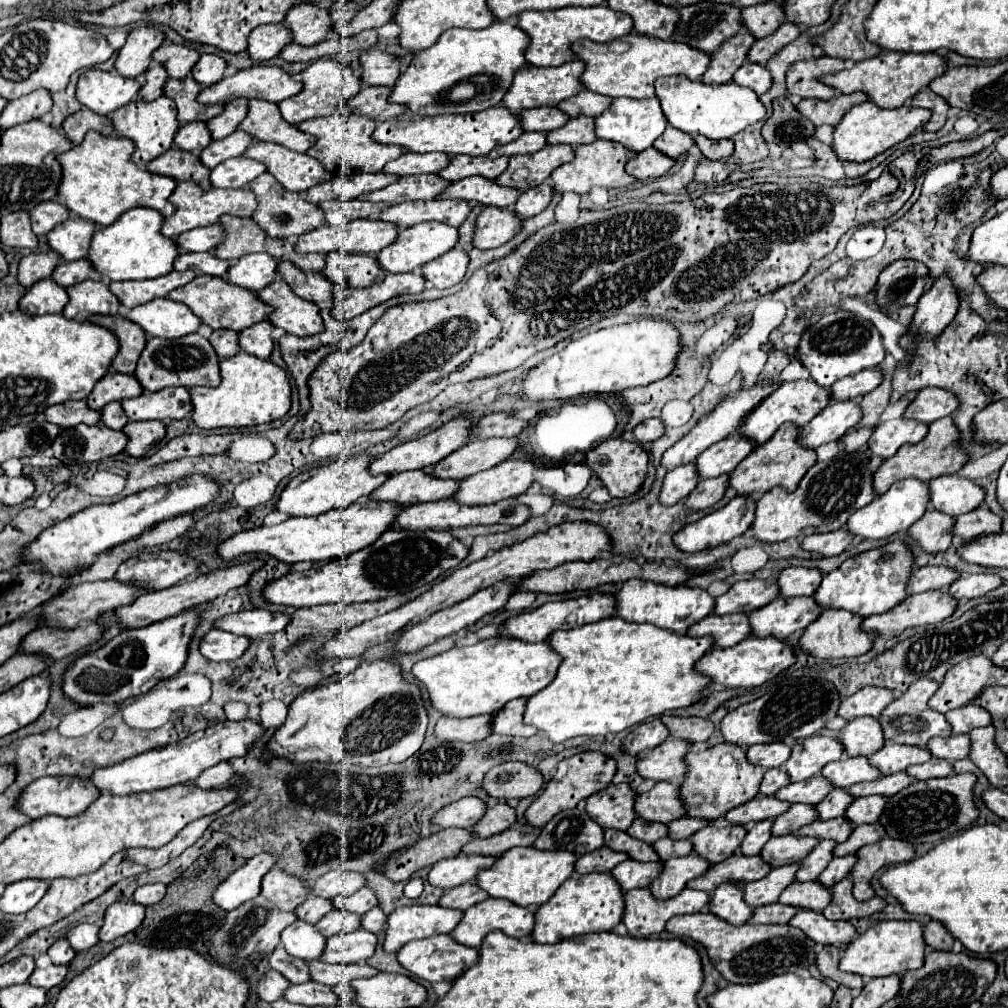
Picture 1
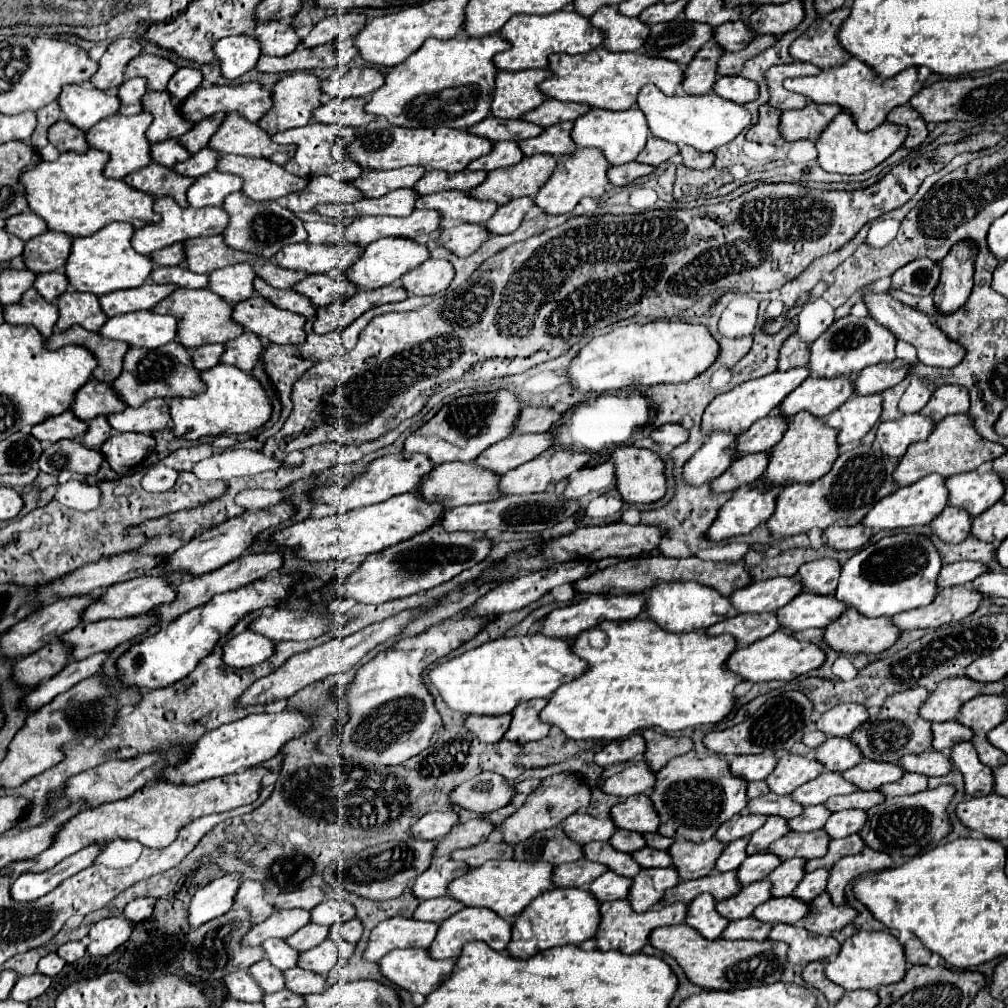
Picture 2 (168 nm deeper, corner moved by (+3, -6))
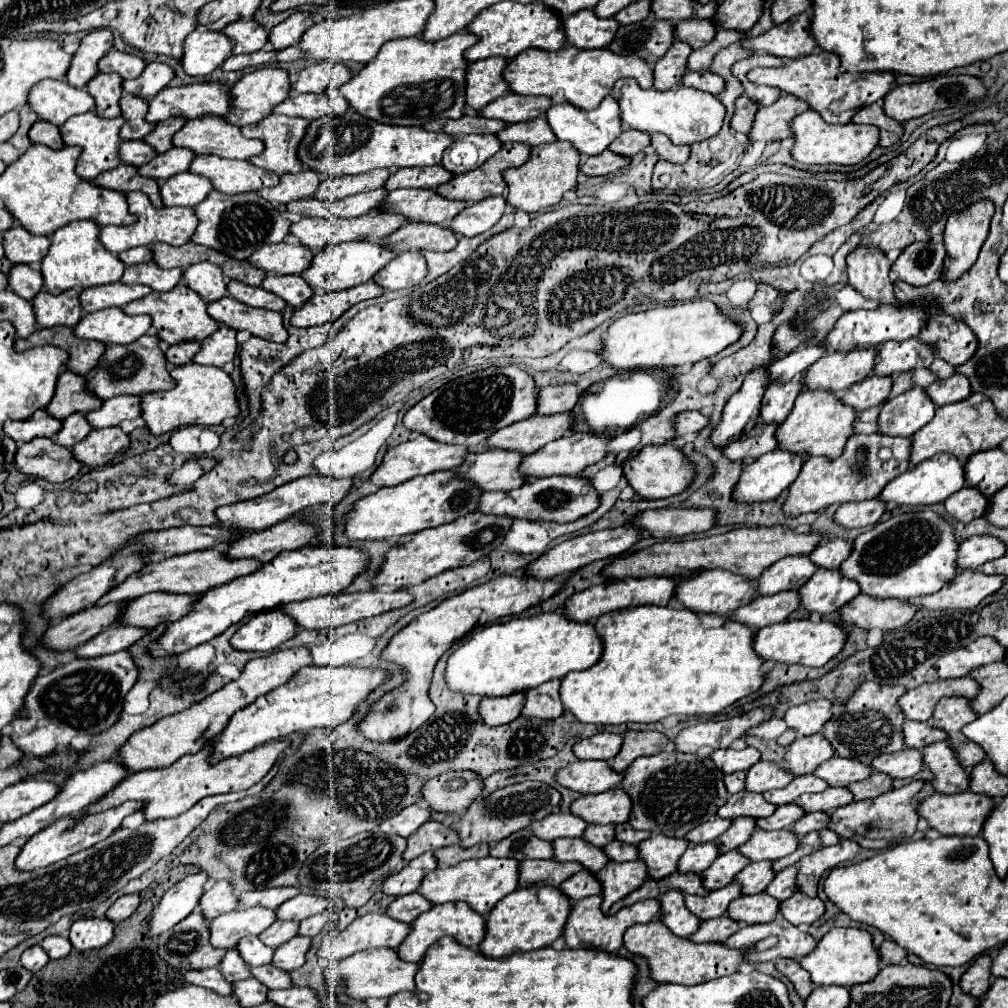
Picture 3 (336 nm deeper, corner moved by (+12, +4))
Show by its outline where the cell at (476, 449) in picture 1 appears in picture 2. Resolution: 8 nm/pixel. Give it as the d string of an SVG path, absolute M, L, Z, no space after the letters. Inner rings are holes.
M511 434L509 438L483 450L475 462L477 466L501 476L507 470L533 460L549 446L551 446L549 434Z

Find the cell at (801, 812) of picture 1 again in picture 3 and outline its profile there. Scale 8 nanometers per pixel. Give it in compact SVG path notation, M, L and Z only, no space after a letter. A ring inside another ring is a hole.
M738 818L732 822L732 826L716 840L716 846L720 850L720 854L736 850L740 844L744 844L750 834L756 830L756 820L752 818Z

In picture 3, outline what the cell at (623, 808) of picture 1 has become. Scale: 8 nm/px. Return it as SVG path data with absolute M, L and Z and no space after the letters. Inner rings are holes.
M554 812L538 822L532 822L532 834L538 834L542 840L556 840L556 838L576 838L586 830L586 822L582 818L572 816L570 812Z

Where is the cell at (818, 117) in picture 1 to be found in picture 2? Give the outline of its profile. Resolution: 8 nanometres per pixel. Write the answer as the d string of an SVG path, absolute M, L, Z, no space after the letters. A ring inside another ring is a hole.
M807 104L803 110L787 110L781 116L781 136L785 140L817 140L825 124L843 108L835 104Z

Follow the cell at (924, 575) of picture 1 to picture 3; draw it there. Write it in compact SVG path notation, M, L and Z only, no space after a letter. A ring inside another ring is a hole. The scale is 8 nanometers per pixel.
M990 534L968 538L960 544L958 552L958 570L980 568L984 562L1000 558L1006 552L1006 544L1000 538L992 538Z

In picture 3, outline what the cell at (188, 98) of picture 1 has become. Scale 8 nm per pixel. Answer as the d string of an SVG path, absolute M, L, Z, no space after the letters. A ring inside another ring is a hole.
M124 94L120 98L120 114L124 116L124 126L120 128L122 140L142 140L154 128L154 124L144 120L146 112L148 102L144 102L142 98L132 94Z

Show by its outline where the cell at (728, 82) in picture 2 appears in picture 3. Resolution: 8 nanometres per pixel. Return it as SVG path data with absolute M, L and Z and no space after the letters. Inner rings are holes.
M686 72L682 78L682 86L696 88L710 94L720 94L724 90L724 80L712 72Z

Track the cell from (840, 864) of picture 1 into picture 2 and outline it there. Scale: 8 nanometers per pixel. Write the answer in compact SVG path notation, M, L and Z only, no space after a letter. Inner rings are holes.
M827 868L805 874L805 878L801 880L801 884L795 888L793 896L799 898L799 900L803 900L803 902L815 900L821 892L825 892L825 880L827 878L829 878L829 870Z

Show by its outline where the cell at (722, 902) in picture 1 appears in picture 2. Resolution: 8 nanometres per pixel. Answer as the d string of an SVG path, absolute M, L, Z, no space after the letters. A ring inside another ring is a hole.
M701 894L701 896L697 896L697 898L689 904L689 908L687 908L687 918L685 918L685 922L687 922L689 926L697 928L699 934L705 936L705 938L709 938L709 940L719 938L719 936L723 934L723 930L727 928L727 924L729 924L729 920L725 920L725 916L721 916L721 914L717 912L715 904L717 904L717 902L713 900L713 896Z

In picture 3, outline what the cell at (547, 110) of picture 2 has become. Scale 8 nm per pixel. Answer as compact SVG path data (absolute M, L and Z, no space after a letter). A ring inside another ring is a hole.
M506 94L484 106L478 114L484 118L502 120L506 124L514 122L528 122L532 118L544 116L548 106L552 106L552 100L548 98L528 98L518 94Z

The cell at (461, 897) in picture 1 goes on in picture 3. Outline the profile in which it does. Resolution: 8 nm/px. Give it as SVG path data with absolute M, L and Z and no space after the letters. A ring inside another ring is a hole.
M418 892L414 894L406 894L406 896L398 896L388 908L386 914L394 920L406 922L410 924L414 918L418 918L422 912L428 912L432 908L430 902L426 902Z

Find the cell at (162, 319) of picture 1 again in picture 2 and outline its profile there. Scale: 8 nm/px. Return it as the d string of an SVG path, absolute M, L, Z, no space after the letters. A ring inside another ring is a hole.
M153 310L119 314L105 322L101 334L111 340L127 342L129 346L159 348L175 340L177 318L171 314L157 314Z

